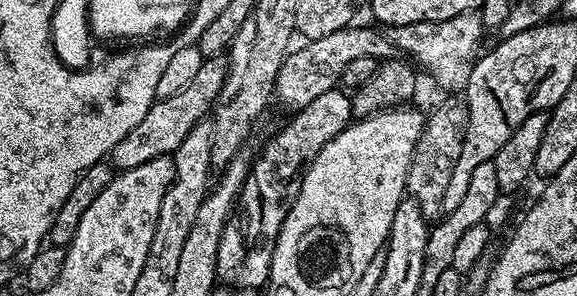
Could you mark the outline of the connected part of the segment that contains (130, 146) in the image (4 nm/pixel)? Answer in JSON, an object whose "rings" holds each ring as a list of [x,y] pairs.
{"rings":[[[222,57],[203,59],[192,85],[188,85],[188,89],[180,89],[180,93],[176,93],[176,97],[158,99],[154,102],[148,109],[148,113],[144,113],[140,125],[135,125],[132,133],[128,133],[128,137],[124,137],[124,141],[120,141],[120,145],[112,148],[108,156],[109,162],[119,172],[123,172],[128,169],[136,169],[136,165],[144,165],[144,161],[152,161],[156,157],[173,156],[180,141],[184,141],[184,137],[188,137],[188,133],[192,133],[195,125],[203,122],[213,112],[220,89],[226,80],[227,66],[227,60]]]}

